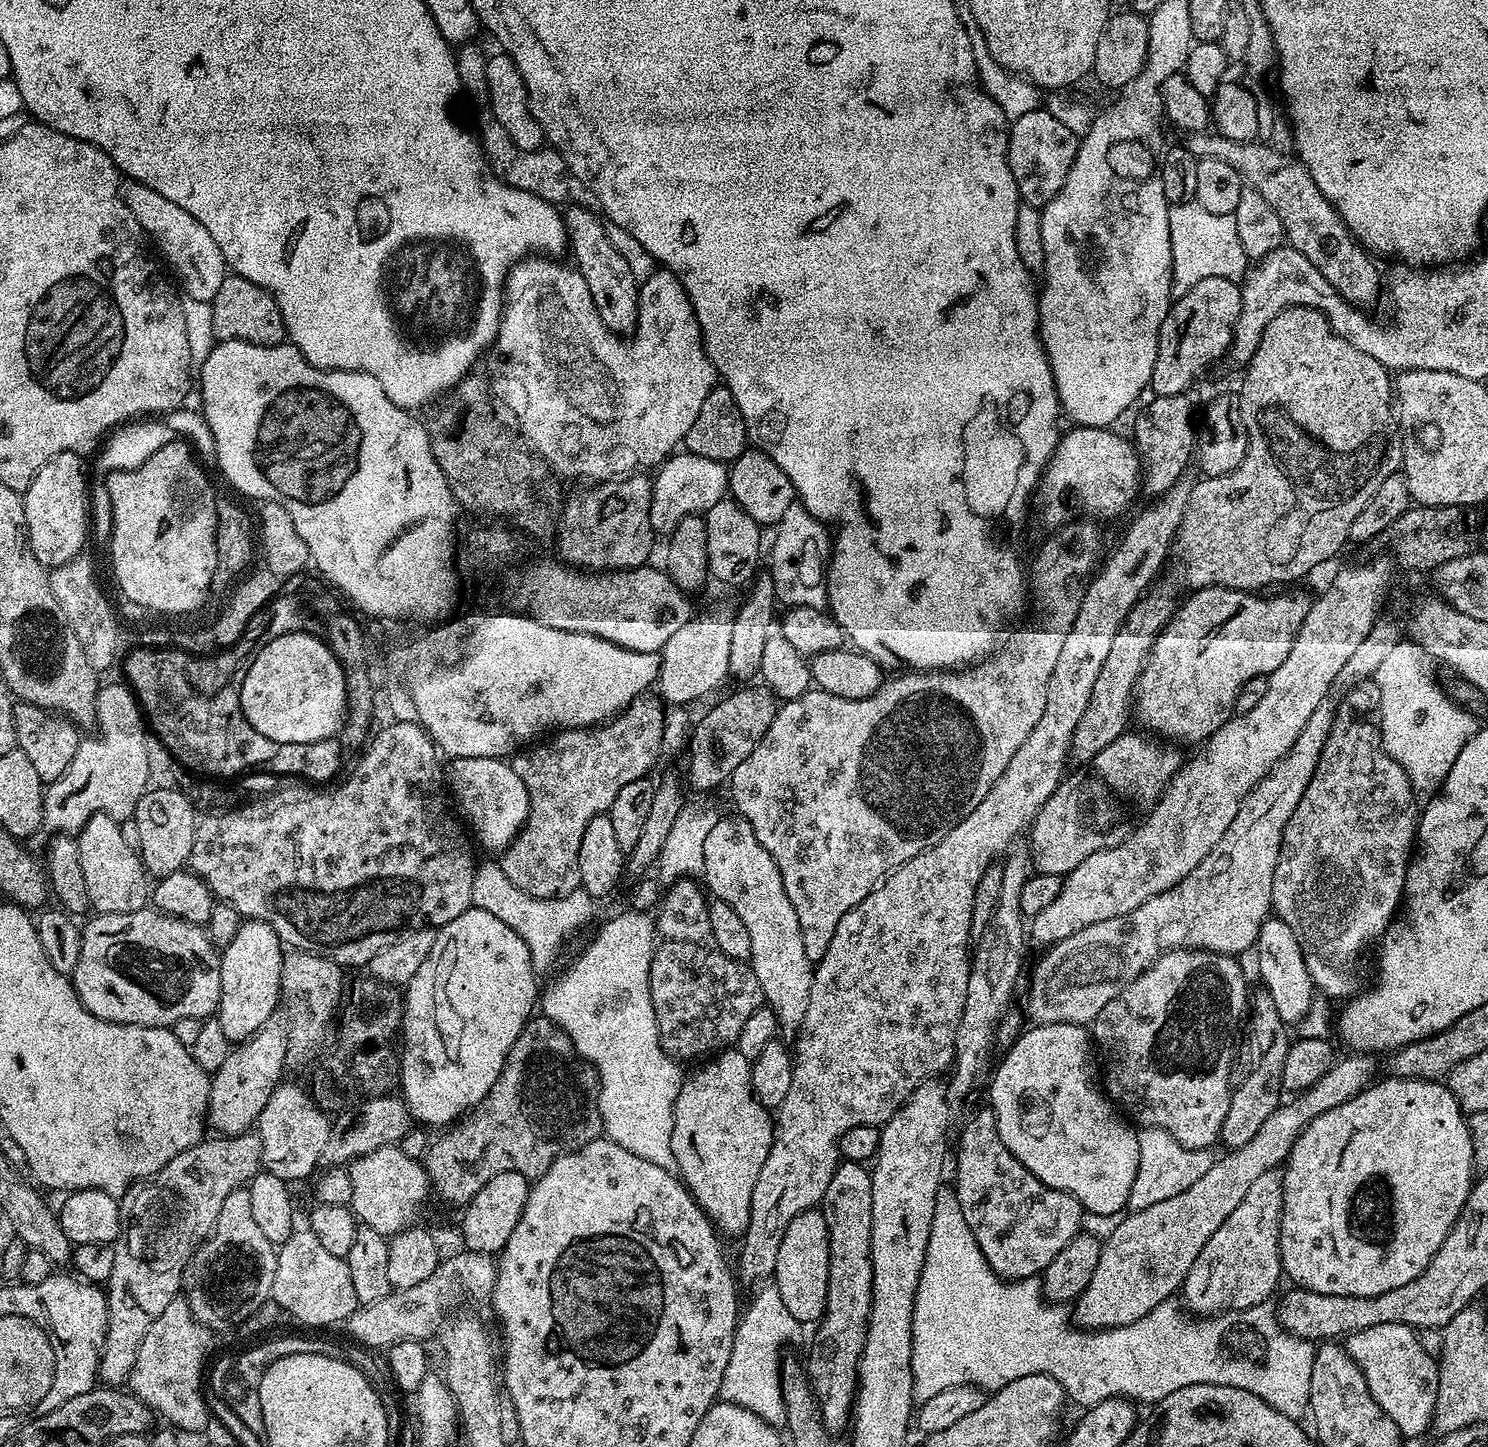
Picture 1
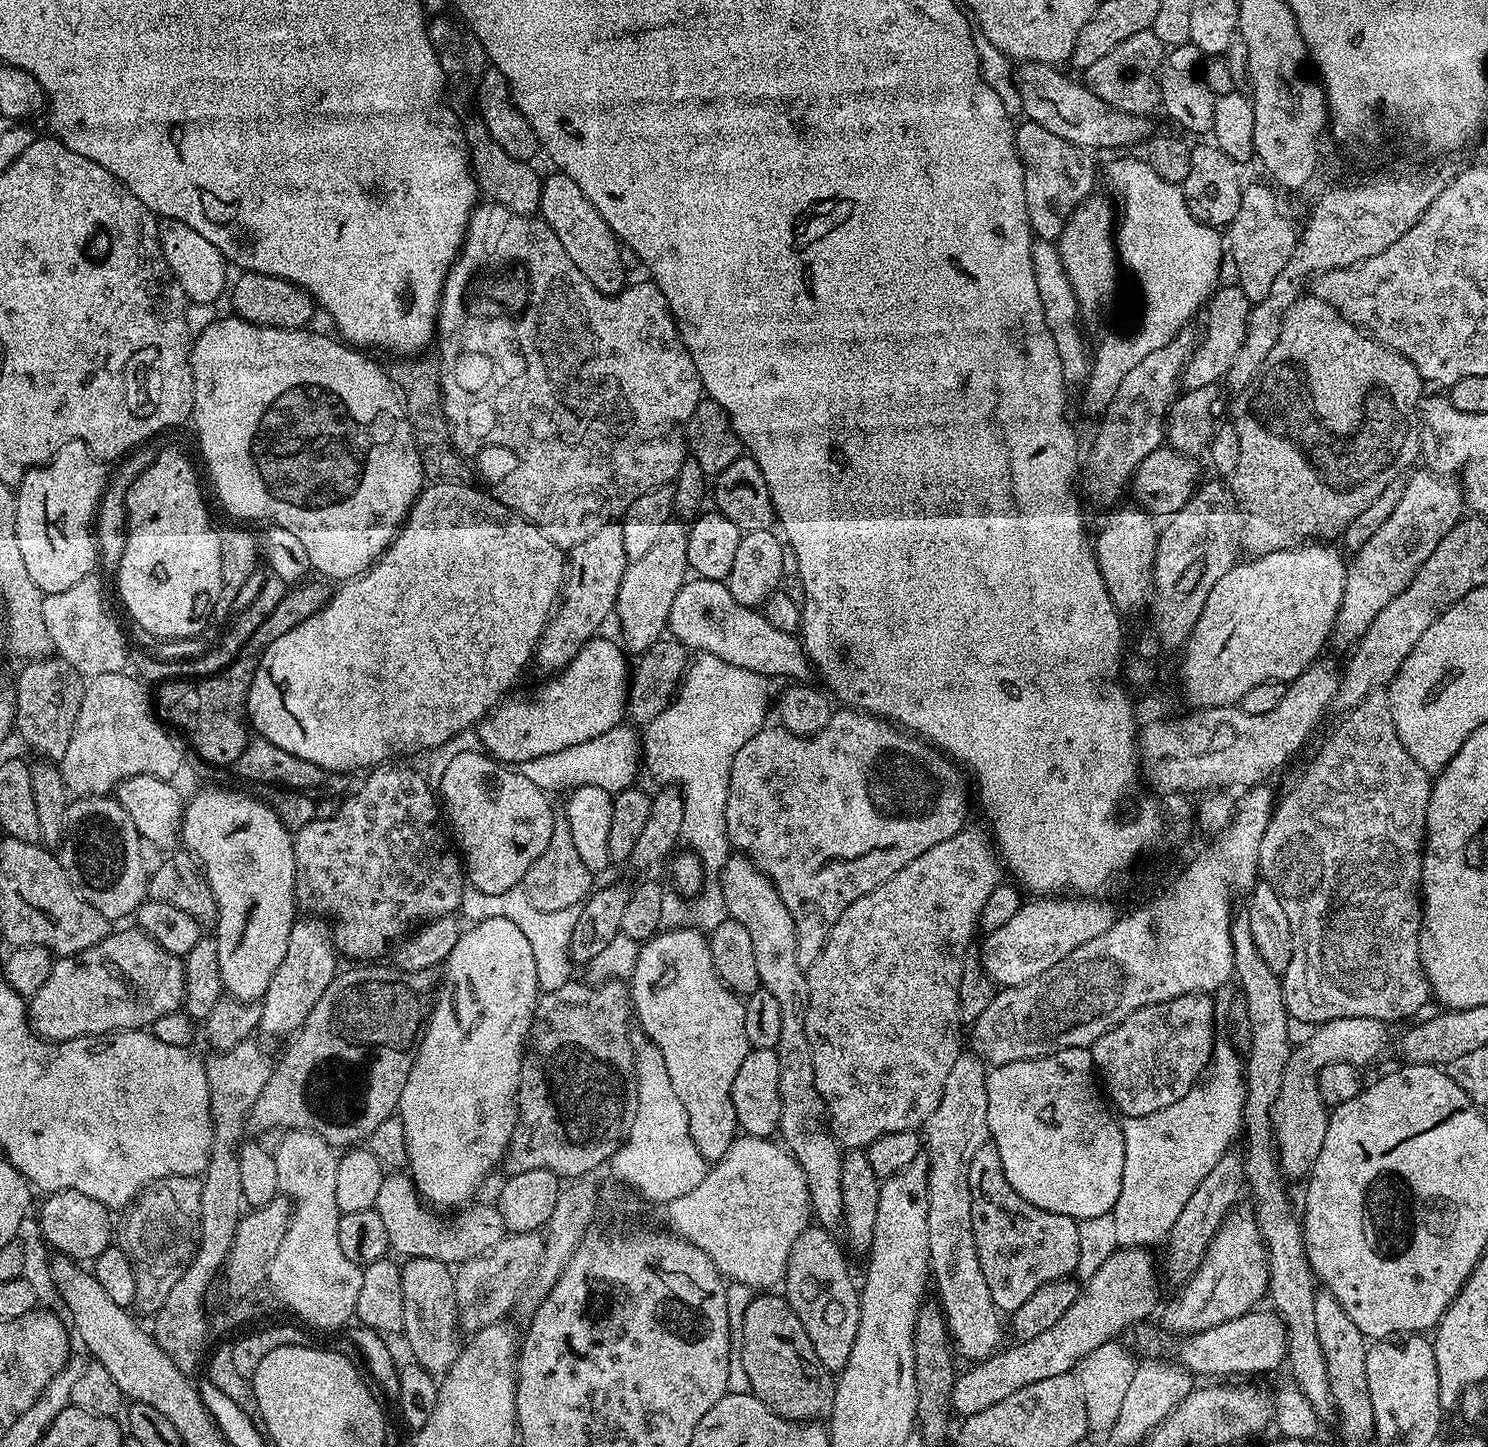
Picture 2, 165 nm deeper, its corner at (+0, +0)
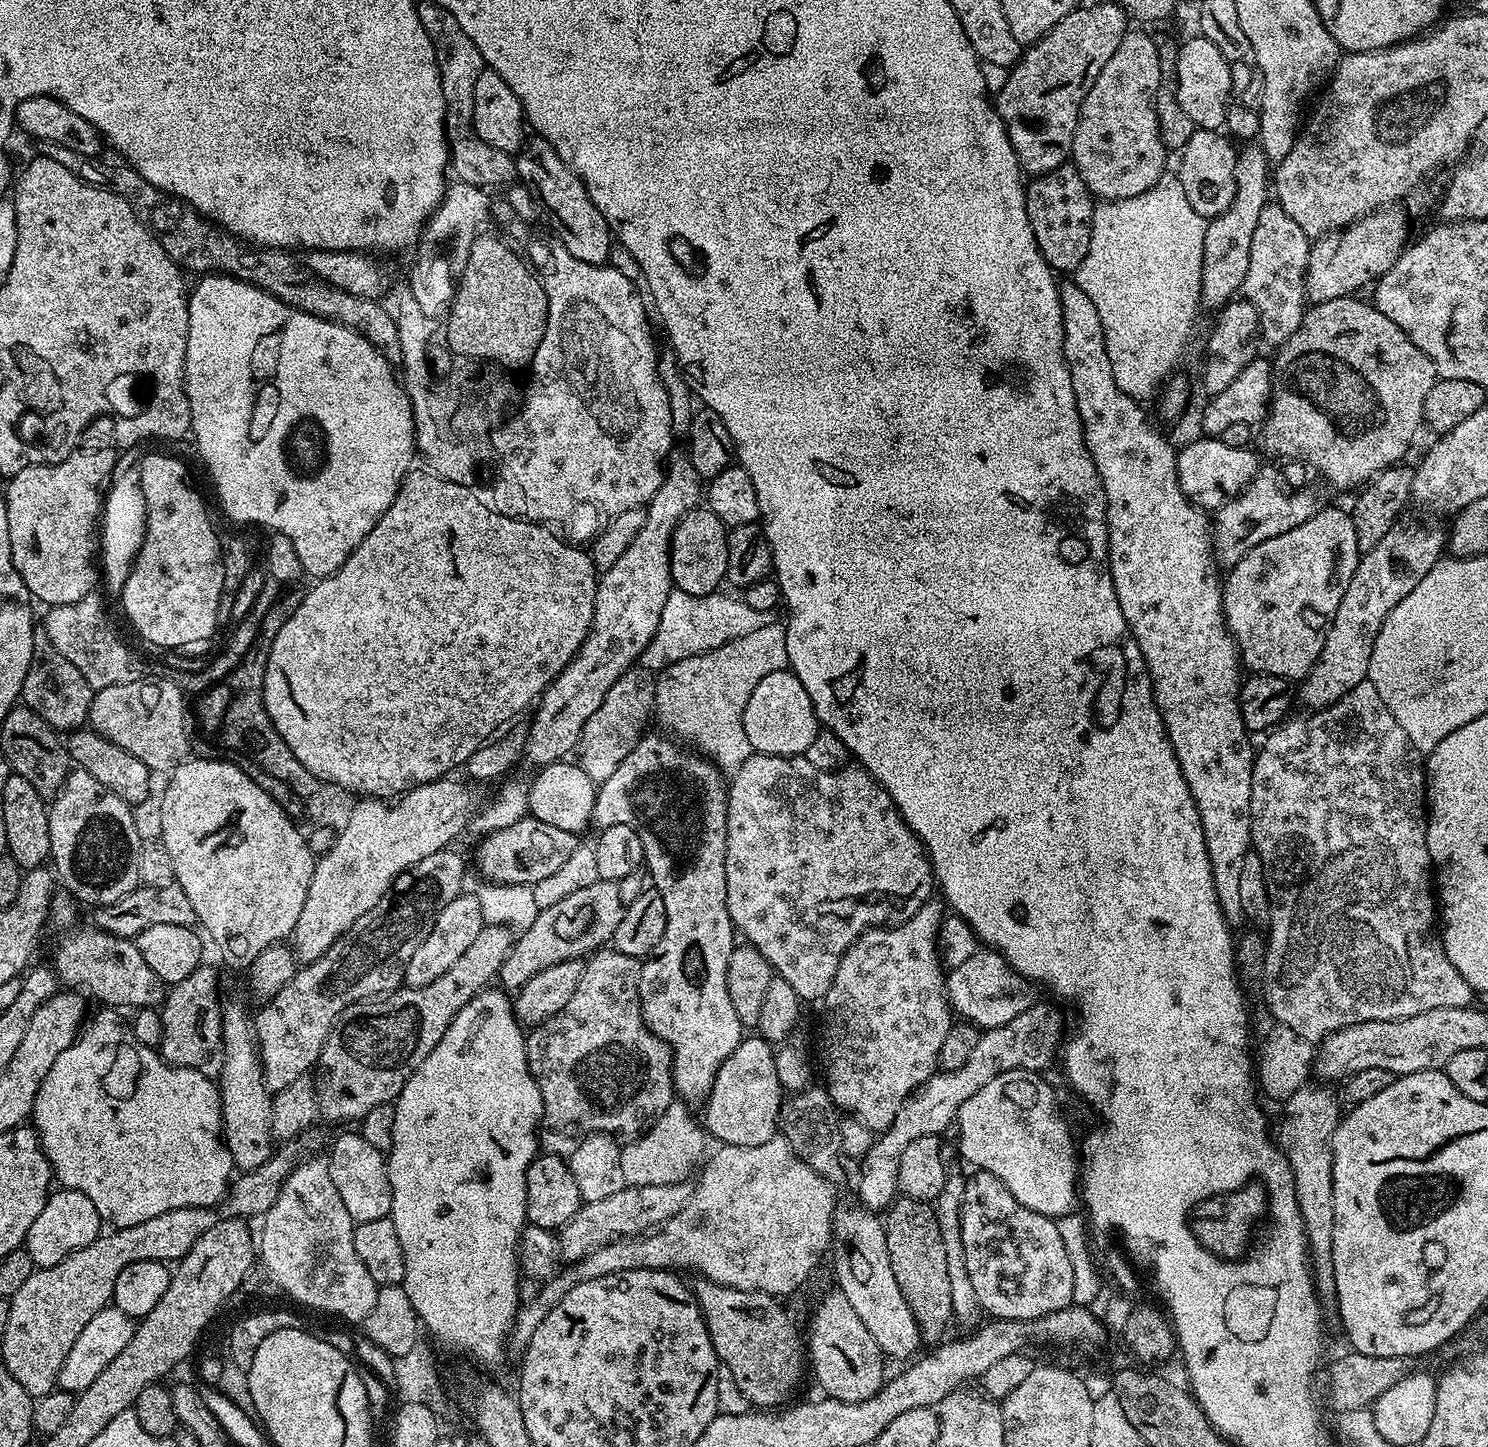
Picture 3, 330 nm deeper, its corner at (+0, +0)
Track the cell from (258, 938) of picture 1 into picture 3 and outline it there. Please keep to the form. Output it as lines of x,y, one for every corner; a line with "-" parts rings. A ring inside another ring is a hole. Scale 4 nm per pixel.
189,758
171,769
168,778
160,800
159,839
166,854
170,854
175,883
186,890
199,927
216,939
217,946
224,948
230,959
247,966
268,946
291,937
298,914
302,914
302,905
306,903
306,890
310,890
317,857
306,836
296,829
299,828
297,821
287,816
284,808
240,769
239,763

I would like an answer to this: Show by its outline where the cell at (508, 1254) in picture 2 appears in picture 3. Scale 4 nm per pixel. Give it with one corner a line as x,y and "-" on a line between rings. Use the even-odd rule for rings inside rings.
687,1181
662,1186
627,1185
607,1198
595,1202
585,1201
570,1222
559,1229
559,1257
565,1263
577,1263
614,1239
641,1235
659,1227
688,1204
691,1189

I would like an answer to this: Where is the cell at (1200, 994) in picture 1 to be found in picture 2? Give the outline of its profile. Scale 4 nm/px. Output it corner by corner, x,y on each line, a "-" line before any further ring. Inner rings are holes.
1191,992
1134,1010
1118,1026
1093,1042
1092,1063
1099,1083
1124,1116
1154,1114
1197,1087
1216,1045
1216,1008
1206,992

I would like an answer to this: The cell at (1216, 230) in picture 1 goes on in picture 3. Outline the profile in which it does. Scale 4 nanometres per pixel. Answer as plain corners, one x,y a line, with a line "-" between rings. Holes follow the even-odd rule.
1165,174
1148,190
1125,200
1106,200
1094,207
1092,233
1090,234
1090,250
1086,250
1086,258
1082,258
1082,266
1074,273
1074,282
1086,292
1090,302
1094,302
1094,310
1098,310
1098,319
1102,322
1102,334
1106,342
1106,354
1110,354
1110,366
1114,370
1114,382
1118,382
1127,396
1143,398
1157,395
1158,389
1177,371
1176,363
1184,356
1184,347
1192,336
1192,323
1196,320
1196,311
1201,311
1200,283
1202,282
1202,242
1206,238
1206,220
1190,206
1190,198
1186,198
1186,190
1182,190
1179,175

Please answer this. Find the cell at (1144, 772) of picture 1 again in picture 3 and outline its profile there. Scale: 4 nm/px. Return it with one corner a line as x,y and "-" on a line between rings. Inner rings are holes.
1401,519
1374,546
1374,550
1363,553
1354,570
1354,578
1350,578
1350,586
1346,586
1346,594
1342,594
1342,602
1338,602
1338,610
1332,619
1332,625
1328,627
1328,633
1322,646
1322,654
1314,662
1314,666
1309,670
1307,676
1298,684
1298,700
1305,704
1305,709
1315,710
1318,708
1329,708
1334,702
1338,702
1354,686
1361,684
1368,679
1368,667
1370,666
1370,654
1374,650
1374,642
1378,638
1378,630
1382,630
1382,622
1430,574
1430,570
1442,559
1446,552
1446,528
1440,524
1427,524
1424,520

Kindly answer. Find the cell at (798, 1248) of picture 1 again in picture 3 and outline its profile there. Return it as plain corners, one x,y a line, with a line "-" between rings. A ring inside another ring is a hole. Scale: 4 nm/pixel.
839,1290
832,1293
820,1304
816,1317
806,1328
806,1356
810,1361
810,1372
816,1375
825,1397
842,1402
858,1404
875,1396
886,1383
884,1363
886,1357
880,1351
878,1342
866,1330
862,1318
854,1311
854,1306
846,1302
846,1294

